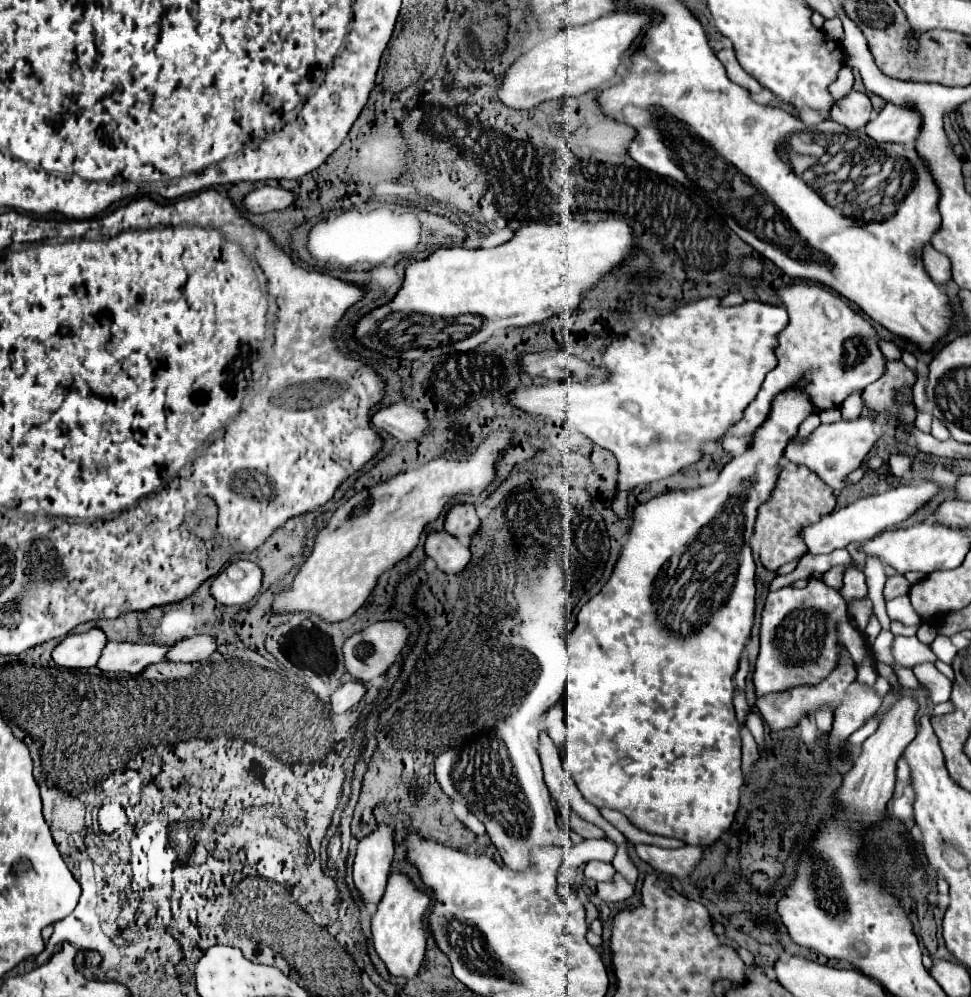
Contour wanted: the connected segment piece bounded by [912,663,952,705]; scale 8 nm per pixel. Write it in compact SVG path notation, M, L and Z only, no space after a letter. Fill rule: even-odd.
M916 665L912 667L916 679L930 691L932 703L944 703L950 699L950 691L952 691L952 683L936 669L936 665Z

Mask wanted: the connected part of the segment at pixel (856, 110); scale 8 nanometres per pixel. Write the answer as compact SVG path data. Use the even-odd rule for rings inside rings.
M850 91L848 97L844 97L832 107L832 119L848 127L850 131L862 129L870 121L870 113L872 113L872 103L868 95L858 91Z

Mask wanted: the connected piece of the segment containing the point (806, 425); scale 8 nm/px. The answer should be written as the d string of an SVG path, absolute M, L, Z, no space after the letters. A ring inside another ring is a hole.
M810 415L802 425L800 425L800 431L798 431L798 439L808 439L808 435L812 435L812 431L820 425L820 417L818 415Z

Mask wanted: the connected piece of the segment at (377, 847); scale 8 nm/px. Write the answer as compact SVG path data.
M378 825L370 835L360 839L354 859L354 883L364 903L374 909L386 889L394 857L394 827Z

